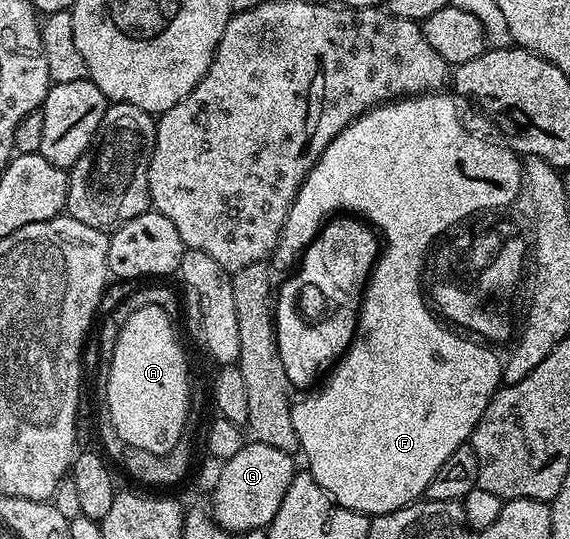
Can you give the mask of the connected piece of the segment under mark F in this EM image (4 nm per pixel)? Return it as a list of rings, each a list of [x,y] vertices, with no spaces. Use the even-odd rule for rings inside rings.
[[[443,91],[425,93],[421,97],[405,97],[377,105],[357,118],[352,125],[342,129],[333,139],[333,143],[329,143],[329,147],[325,147],[325,151],[317,159],[317,163],[311,168],[307,178],[301,183],[301,187],[297,191],[297,199],[293,199],[293,207],[289,207],[285,227],[281,231],[279,242],[273,254],[274,260],[298,262],[304,248],[318,236],[319,230],[322,229],[328,218],[340,211],[346,211],[348,214],[358,215],[360,218],[366,219],[378,230],[385,242],[381,249],[381,256],[371,271],[366,292],[363,294],[355,335],[346,350],[348,355],[353,355],[353,359],[341,359],[344,363],[349,363],[345,367],[343,381],[351,381],[351,383],[343,389],[321,387],[312,397],[307,397],[304,401],[296,400],[291,406],[293,431],[297,431],[299,449],[301,454],[303,453],[304,459],[307,460],[306,468],[313,475],[315,482],[331,496],[335,504],[368,515],[392,513],[401,507],[410,505],[412,501],[420,500],[426,494],[433,475],[437,475],[437,471],[441,471],[441,463],[445,463],[445,459],[449,459],[449,455],[453,455],[453,451],[457,451],[457,447],[470,442],[472,431],[477,427],[481,415],[485,415],[485,407],[489,407],[489,399],[493,399],[493,395],[500,389],[503,381],[504,362],[501,357],[499,361],[498,356],[500,354],[494,348],[486,349],[485,346],[478,345],[475,341],[466,341],[465,338],[458,337],[457,334],[459,333],[454,328],[444,324],[429,308],[429,301],[425,296],[425,285],[423,289],[425,276],[420,272],[419,260],[421,259],[421,247],[427,246],[428,239],[435,237],[435,232],[438,229],[443,229],[443,224],[456,221],[459,218],[459,211],[465,211],[469,205],[475,205],[479,201],[485,201],[485,205],[489,205],[493,201],[493,195],[501,193],[501,191],[515,197],[515,188],[517,187],[517,167],[514,166],[515,150],[510,147],[502,149],[501,146],[494,145],[493,142],[486,141],[485,138],[478,137],[475,133],[470,133],[459,122],[459,113],[455,110],[456,98],[454,96],[451,96],[452,98],[446,97],[445,94],[446,92]]]

